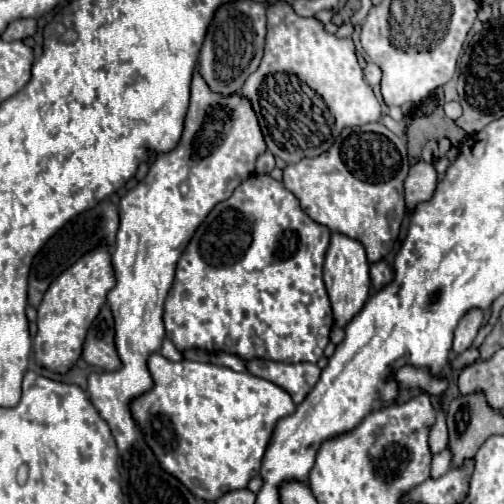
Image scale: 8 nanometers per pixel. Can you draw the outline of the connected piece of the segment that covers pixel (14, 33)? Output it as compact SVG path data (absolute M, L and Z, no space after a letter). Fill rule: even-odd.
M18 19L18 21L12 21L6 31L2 33L2 39L4 41L16 41L16 39L26 39L26 37L32 37L36 33L36 19Z

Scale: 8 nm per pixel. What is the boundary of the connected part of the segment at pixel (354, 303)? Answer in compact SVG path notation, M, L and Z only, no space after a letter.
M332 233L330 247L324 261L324 283L330 297L334 325L344 328L344 325L362 311L366 299L370 297L370 273L368 273L368 259L362 243L350 239L340 233Z

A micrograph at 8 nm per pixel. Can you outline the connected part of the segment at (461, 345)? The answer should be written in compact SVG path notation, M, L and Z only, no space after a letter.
M472 309L470 313L466 313L462 317L462 321L458 323L458 327L454 331L454 353L462 353L472 345L482 321L484 321L484 317L482 317L480 309Z

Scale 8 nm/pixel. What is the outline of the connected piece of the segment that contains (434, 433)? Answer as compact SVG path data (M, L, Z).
M438 409L438 417L436 423L430 429L430 451L436 455L446 447L446 439L448 439L448 429L446 429L446 417L444 411Z

